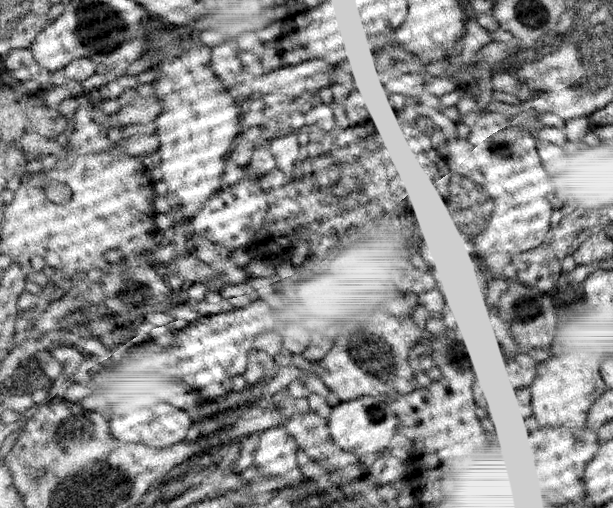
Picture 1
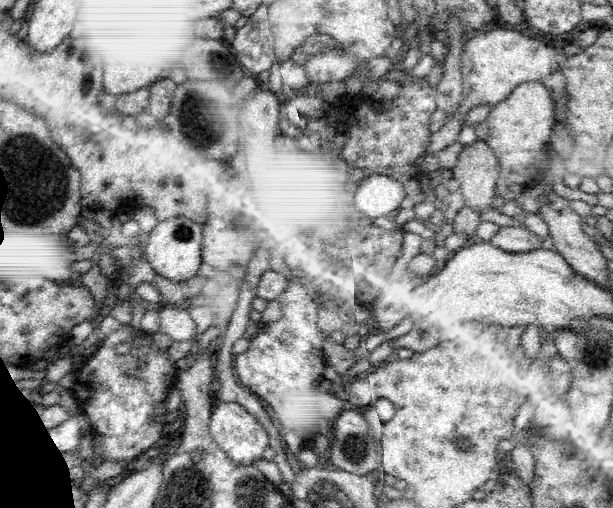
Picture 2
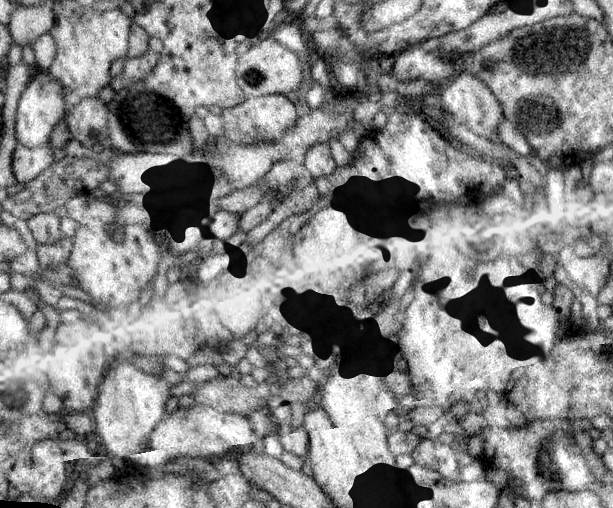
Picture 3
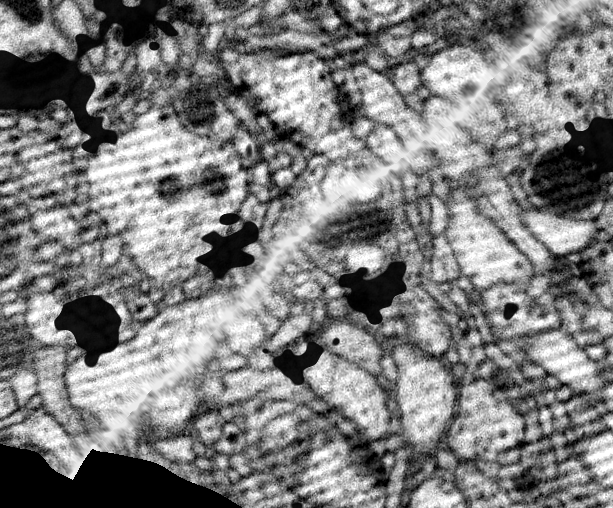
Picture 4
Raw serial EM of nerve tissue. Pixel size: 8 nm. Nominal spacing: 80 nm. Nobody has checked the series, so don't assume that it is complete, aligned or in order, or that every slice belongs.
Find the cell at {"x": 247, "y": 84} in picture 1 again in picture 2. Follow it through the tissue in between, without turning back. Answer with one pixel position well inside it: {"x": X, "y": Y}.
{"x": 476, "y": 170}

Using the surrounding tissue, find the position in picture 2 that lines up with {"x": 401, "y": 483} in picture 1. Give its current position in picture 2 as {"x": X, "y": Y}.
{"x": 109, "y": 223}

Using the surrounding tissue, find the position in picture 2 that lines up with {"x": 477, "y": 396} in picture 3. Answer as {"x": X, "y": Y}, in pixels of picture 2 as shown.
{"x": 502, "y": 444}

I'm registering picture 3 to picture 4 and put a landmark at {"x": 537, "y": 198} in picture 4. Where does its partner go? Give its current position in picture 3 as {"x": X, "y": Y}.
{"x": 163, "y": 152}

